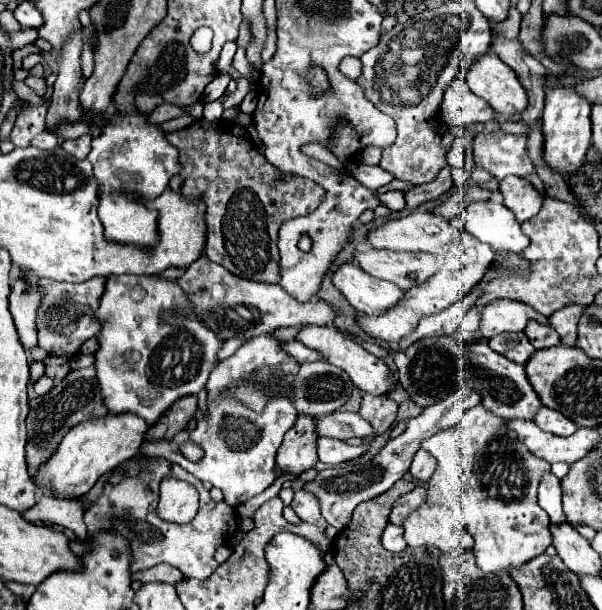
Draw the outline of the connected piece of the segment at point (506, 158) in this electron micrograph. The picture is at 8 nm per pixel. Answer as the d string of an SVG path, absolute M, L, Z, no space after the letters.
M484 132L476 136L476 150L474 162L478 168L490 172L496 180L504 180L506 176L528 176L536 172L528 156L528 134L506 134L498 132Z

